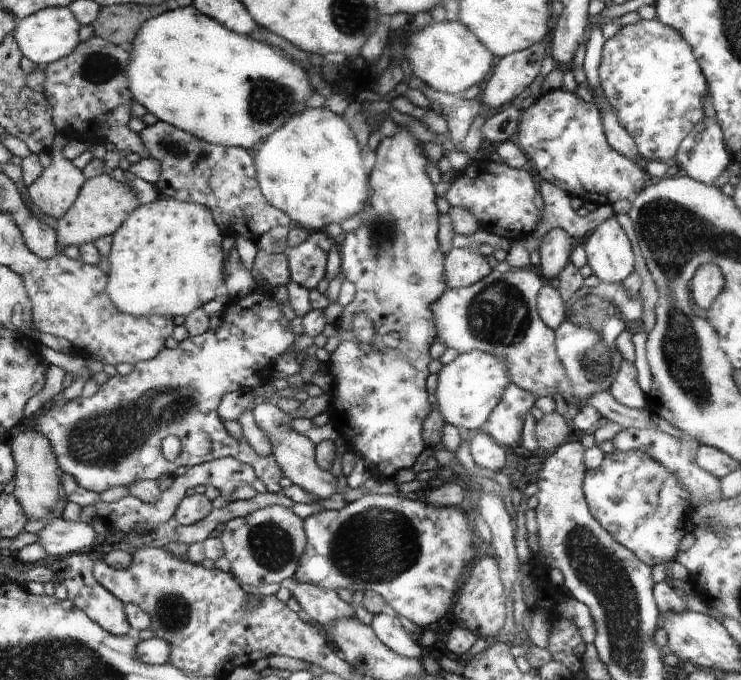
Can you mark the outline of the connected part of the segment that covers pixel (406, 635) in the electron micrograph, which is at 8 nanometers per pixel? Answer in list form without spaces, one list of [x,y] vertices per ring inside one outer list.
[[[377,614],[371,622],[371,627],[378,640],[381,640],[398,656],[415,659],[422,655],[418,644],[414,644],[412,640],[412,634],[402,626],[394,614]]]

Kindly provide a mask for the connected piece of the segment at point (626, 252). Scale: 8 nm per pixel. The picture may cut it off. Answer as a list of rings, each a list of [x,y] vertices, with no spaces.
[[[616,215],[594,228],[584,242],[587,264],[601,283],[620,284],[634,270],[634,254]]]

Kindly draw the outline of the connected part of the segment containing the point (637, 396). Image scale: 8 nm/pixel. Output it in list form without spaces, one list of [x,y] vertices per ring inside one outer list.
[[[623,357],[614,382],[608,391],[616,402],[628,408],[641,409],[646,406],[647,399],[644,398],[644,392],[640,390],[638,381],[637,368],[634,368],[634,364]]]

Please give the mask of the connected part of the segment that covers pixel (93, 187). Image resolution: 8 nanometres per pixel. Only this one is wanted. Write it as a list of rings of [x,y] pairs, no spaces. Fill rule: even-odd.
[[[106,173],[86,181],[77,204],[64,218],[57,220],[60,250],[68,246],[84,246],[88,242],[96,242],[102,236],[114,235],[122,228],[125,221],[140,209],[142,204],[133,187],[119,182],[111,173]]]

